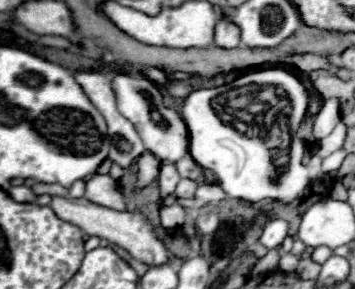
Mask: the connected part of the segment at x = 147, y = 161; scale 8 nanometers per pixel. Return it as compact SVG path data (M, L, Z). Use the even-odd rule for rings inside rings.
M144 152L138 160L138 180L136 180L136 188L144 188L150 182L156 180L160 170L160 160L156 156L152 156L152 152Z

